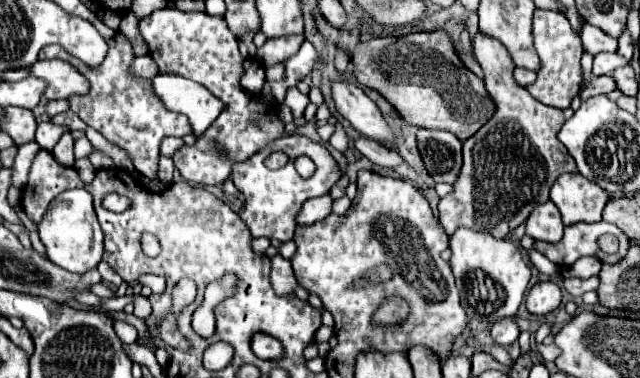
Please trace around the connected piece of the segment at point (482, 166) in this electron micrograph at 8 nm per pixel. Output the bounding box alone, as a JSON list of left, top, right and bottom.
[438,33,576,239]

